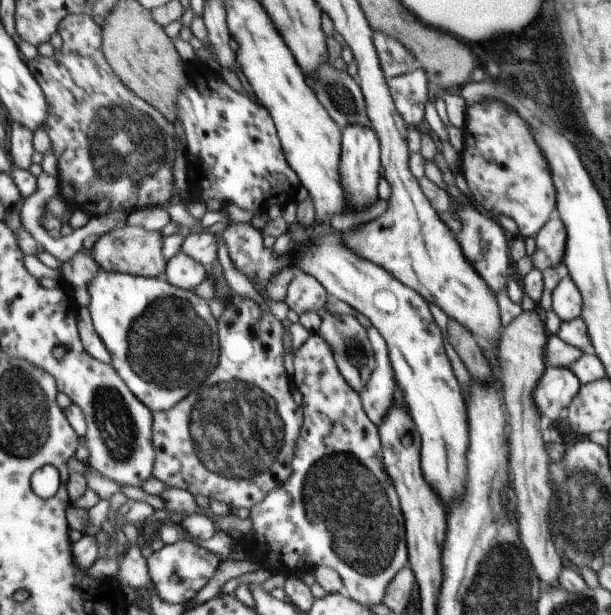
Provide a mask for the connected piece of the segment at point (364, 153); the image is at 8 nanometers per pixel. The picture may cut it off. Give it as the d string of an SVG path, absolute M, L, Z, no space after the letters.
M347 126L341 130L340 137L340 175L347 195L346 211L357 211L369 207L377 199L377 181L379 181L379 146L376 133L365 126Z

